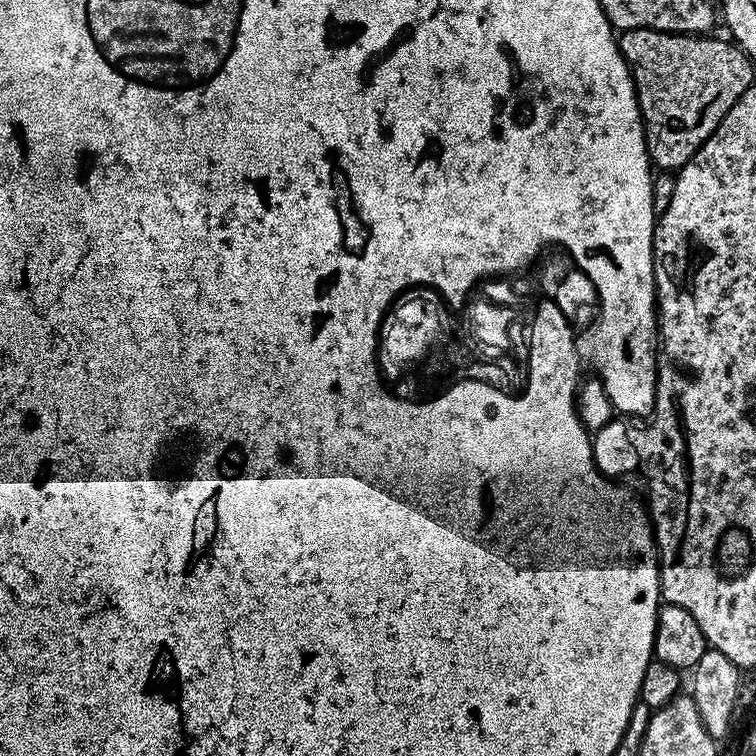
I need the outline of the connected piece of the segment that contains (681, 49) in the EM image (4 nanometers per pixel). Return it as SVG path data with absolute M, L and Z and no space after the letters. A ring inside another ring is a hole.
M633 28L619 37L620 52L628 63L632 83L636 86L636 98L640 101L640 115L644 122L648 154L657 169L683 168L696 149L701 148L710 139L712 131L720 125L724 115L738 103L740 95L747 88L753 87L753 61L749 60L735 43L727 39L708 39L712 38L704 34L655 32L652 28Z

